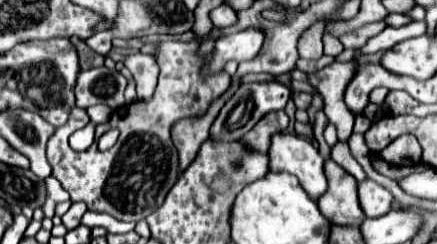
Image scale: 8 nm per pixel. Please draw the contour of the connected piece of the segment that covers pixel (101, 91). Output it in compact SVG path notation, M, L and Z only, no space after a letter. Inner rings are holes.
M97 67L97 69L81 71L75 87L77 107L87 109L91 105L103 103L103 105L109 105L113 111L117 111L125 105L125 99L123 99L125 85L127 85L127 79L115 69L111 71L107 67Z

